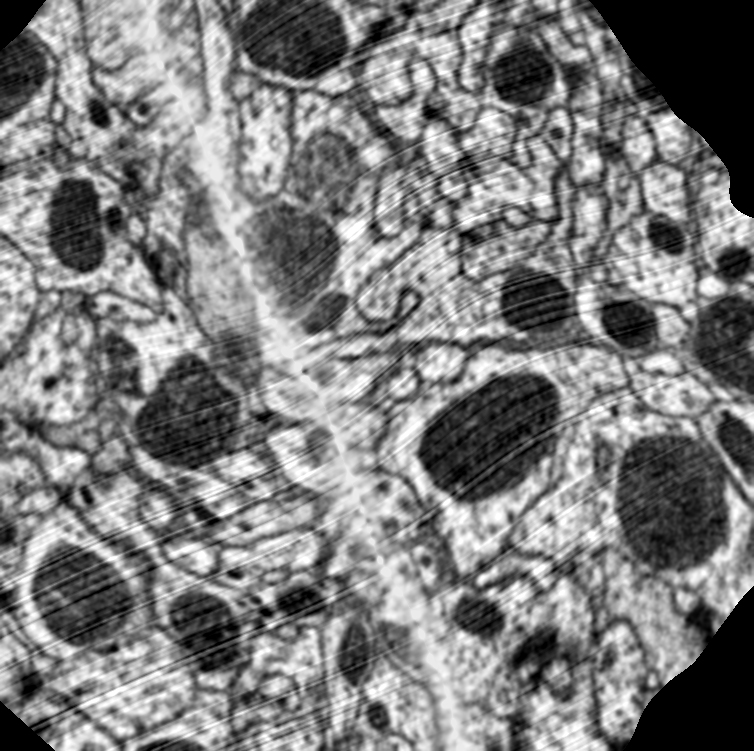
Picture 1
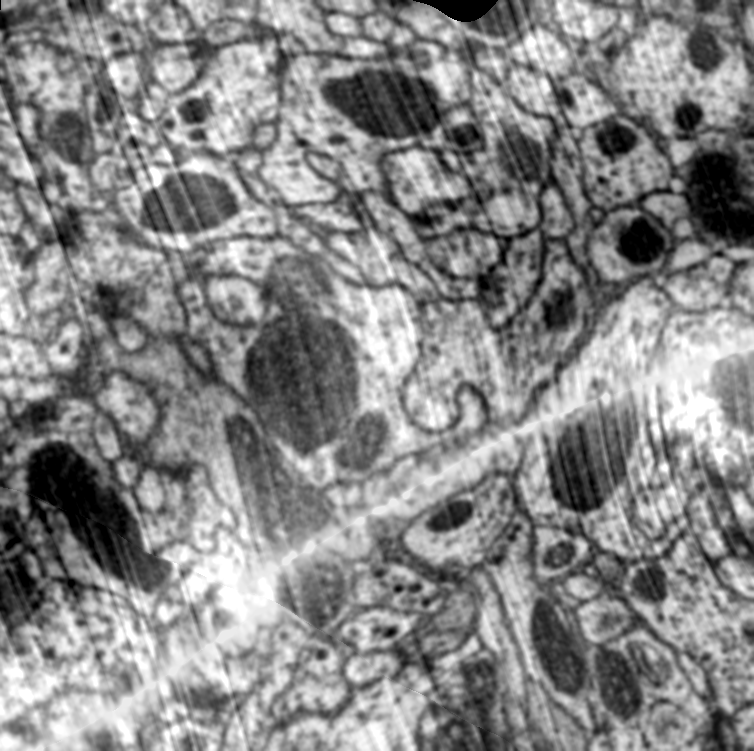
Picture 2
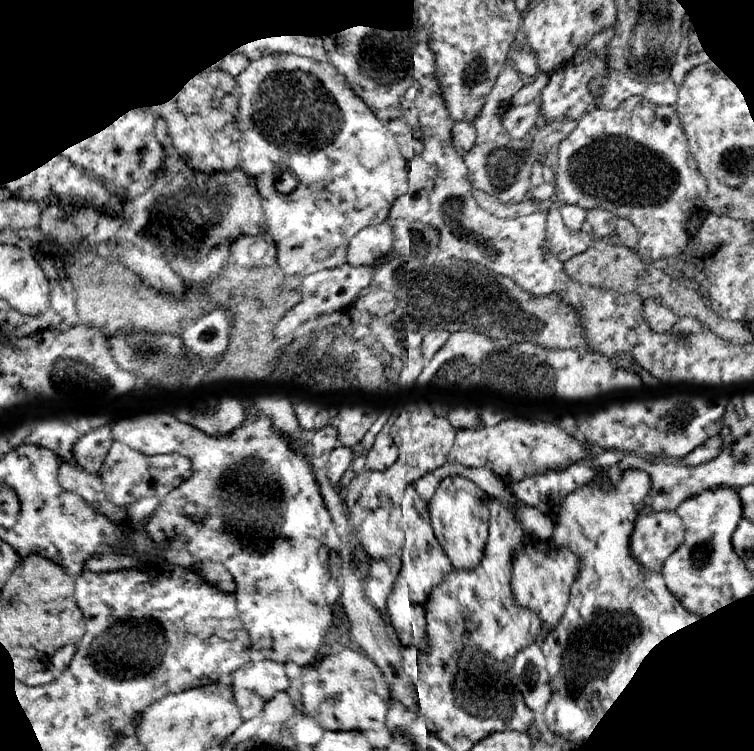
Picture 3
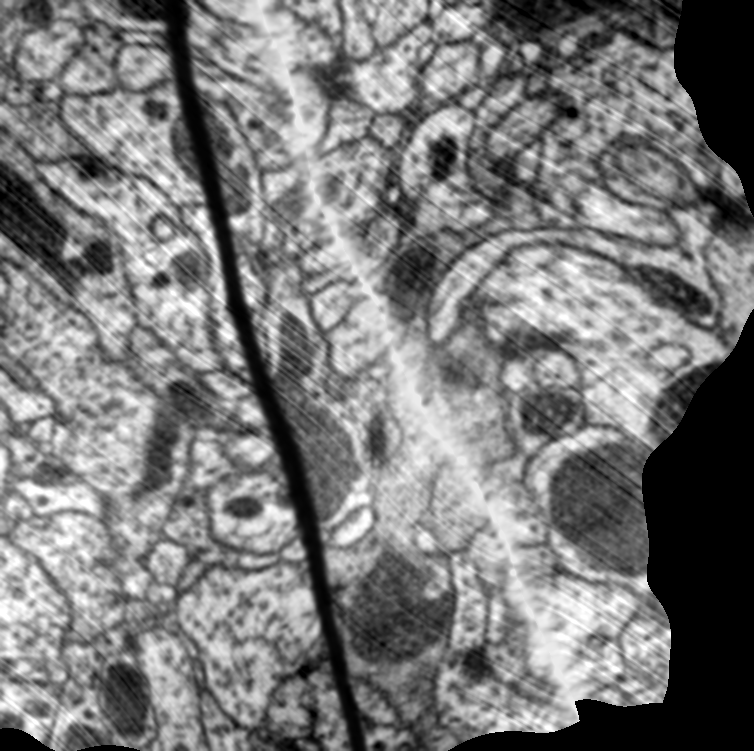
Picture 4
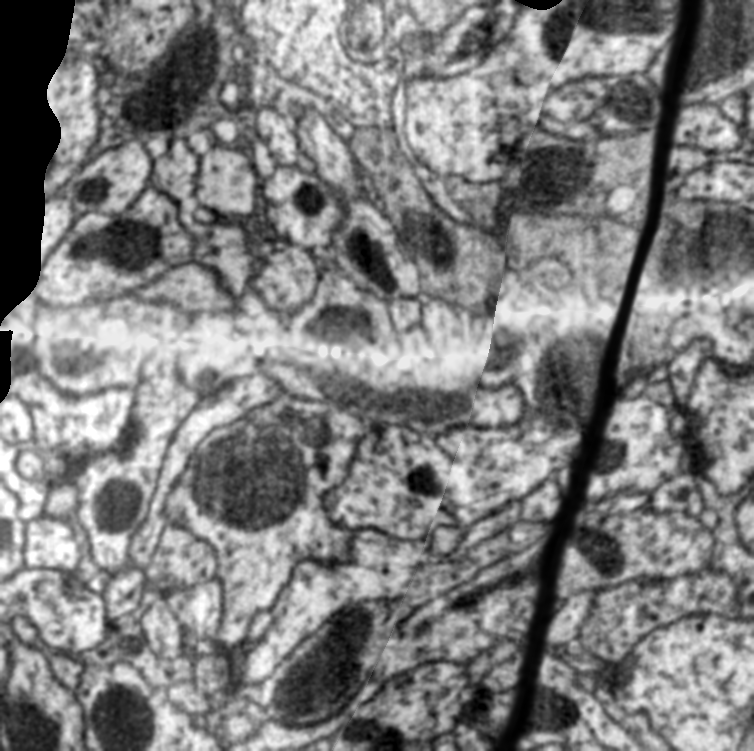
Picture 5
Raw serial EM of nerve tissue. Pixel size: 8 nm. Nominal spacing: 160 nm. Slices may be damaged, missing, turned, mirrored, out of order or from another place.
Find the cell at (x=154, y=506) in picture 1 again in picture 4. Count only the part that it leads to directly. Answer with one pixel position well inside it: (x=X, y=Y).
(x=250, y=515)

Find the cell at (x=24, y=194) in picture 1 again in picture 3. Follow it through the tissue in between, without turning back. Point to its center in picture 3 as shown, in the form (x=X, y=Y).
(x=636, y=160)

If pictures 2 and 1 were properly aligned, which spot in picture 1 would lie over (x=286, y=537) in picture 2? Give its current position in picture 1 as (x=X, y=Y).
(x=220, y=371)

